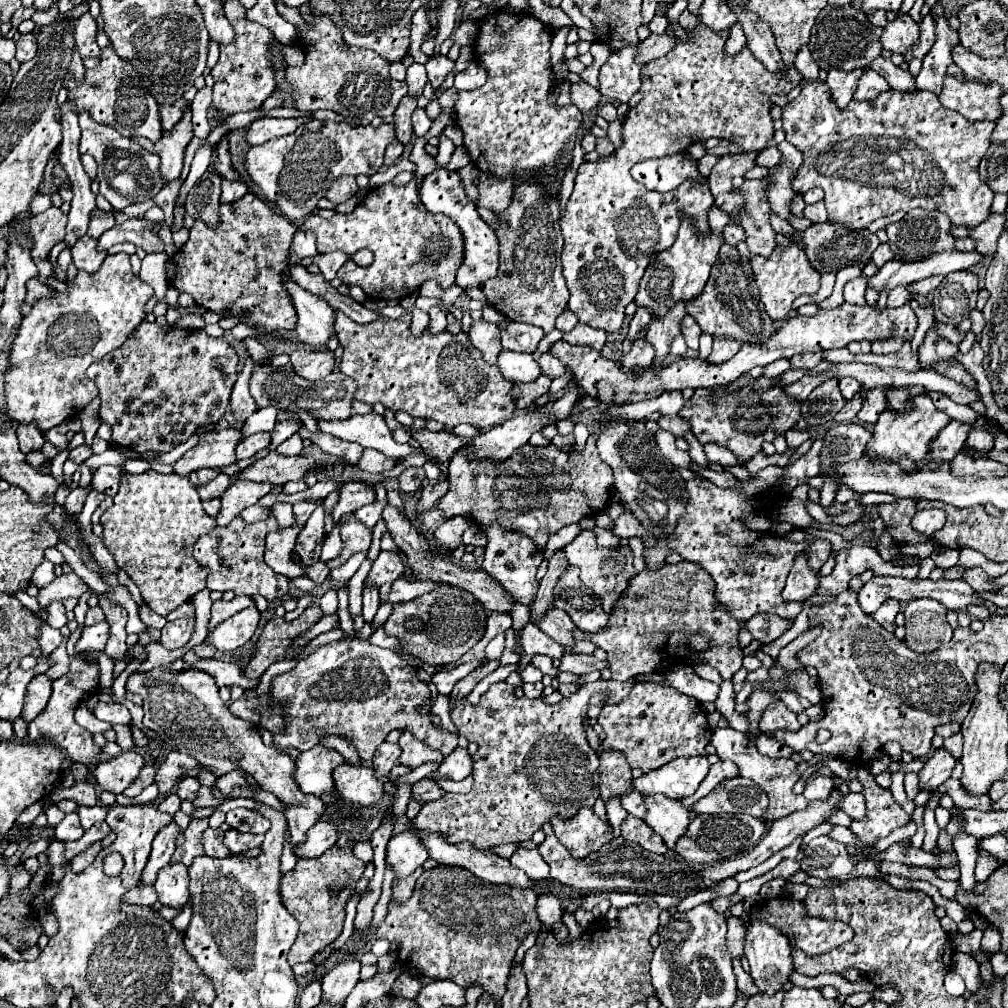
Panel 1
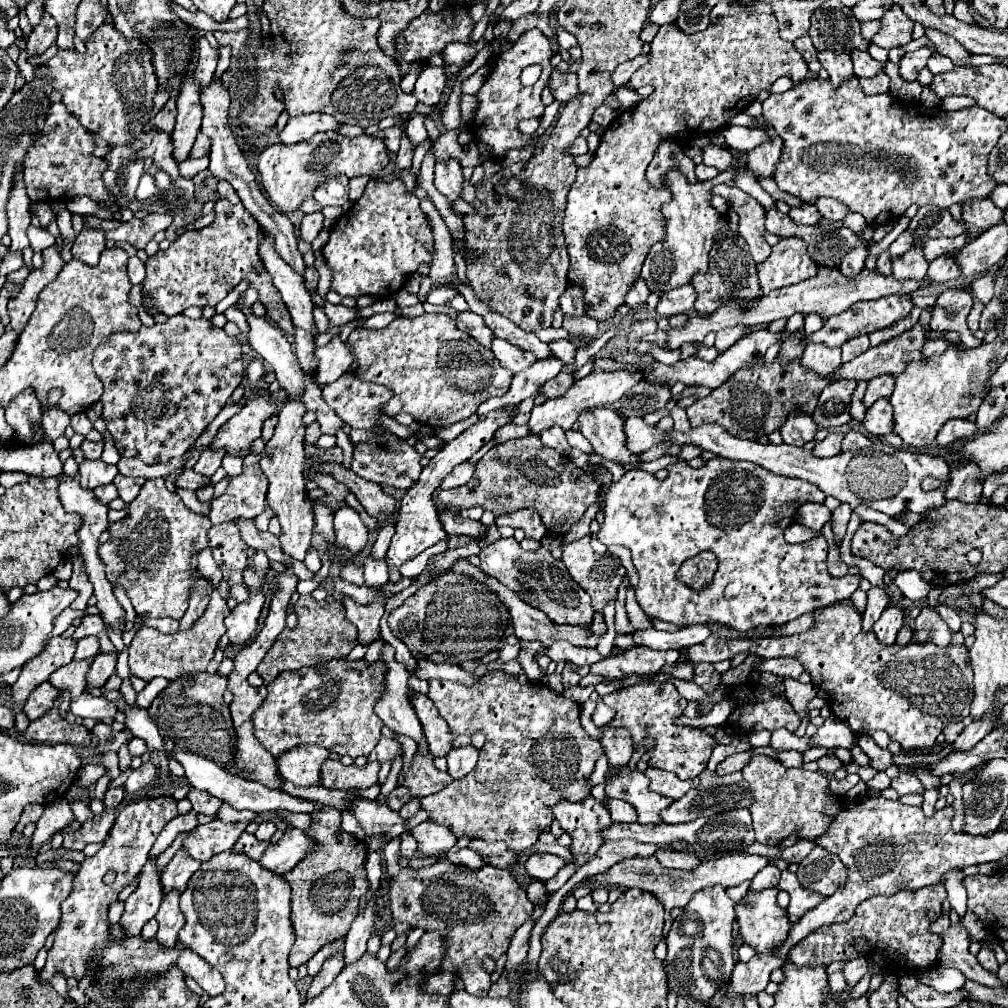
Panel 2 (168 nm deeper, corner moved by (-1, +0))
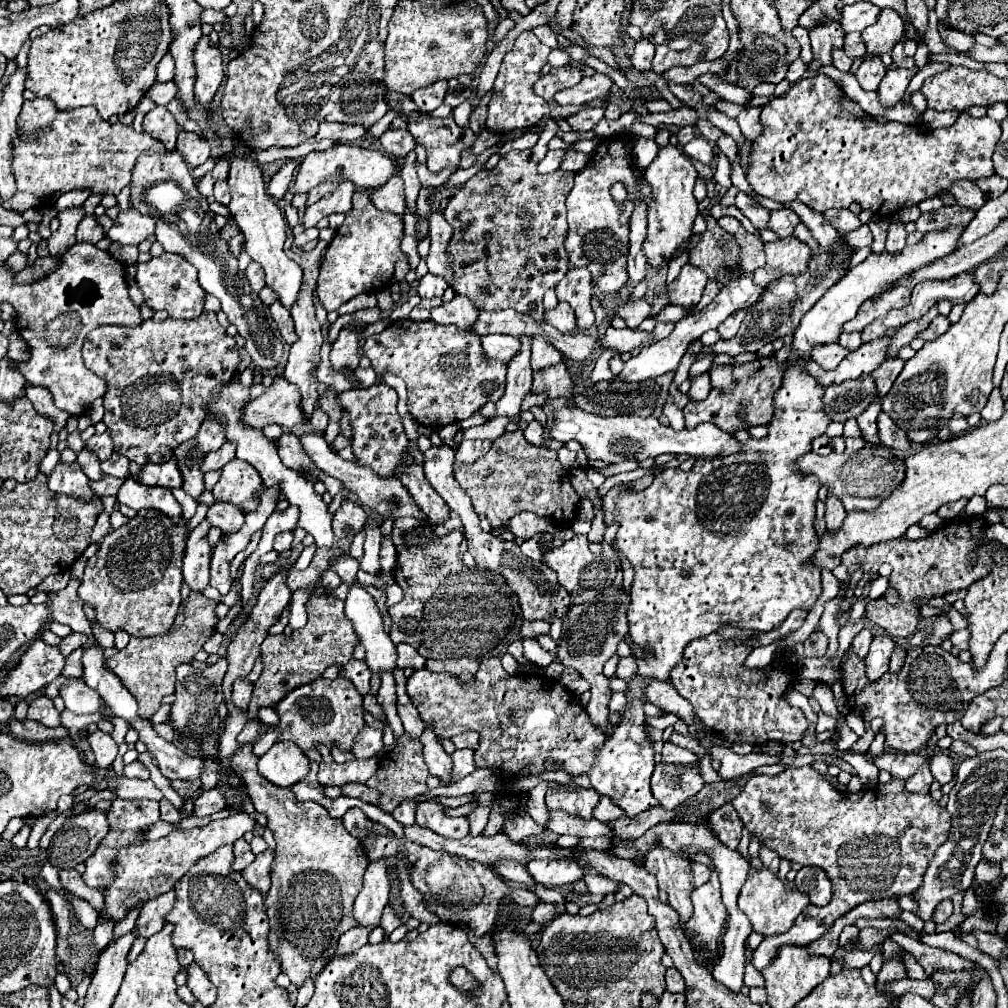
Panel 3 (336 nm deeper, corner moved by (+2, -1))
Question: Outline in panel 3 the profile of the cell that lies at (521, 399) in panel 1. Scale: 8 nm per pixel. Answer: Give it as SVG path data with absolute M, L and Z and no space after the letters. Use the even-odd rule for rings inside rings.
M535 337L533 339L533 355L531 355L531 367L533 371L539 371L547 365L555 365L563 359L561 351L557 347L553 347L545 337Z

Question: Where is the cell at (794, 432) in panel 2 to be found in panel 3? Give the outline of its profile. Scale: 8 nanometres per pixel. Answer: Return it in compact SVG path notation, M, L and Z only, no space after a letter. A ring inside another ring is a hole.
M947 227L941 231L931 231L921 243L905 247L899 253L871 253L863 263L851 267L841 281L837 281L817 303L807 317L799 323L793 339L793 351L787 359L787 369L783 373L783 383L773 397L773 419L769 421L765 439L747 439L741 443L741 451L729 457L699 457L691 471L665 469L655 481L641 493L625 491L621 485L613 487L603 497L605 523L619 523L619 533L613 541L621 549L635 569L635 579L631 587L631 605L627 609L629 617L629 637L631 641L647 651L651 659L633 655L637 661L637 675L627 681L627 709L621 713L619 725L613 729L609 739L597 749L595 765L589 769L591 787L599 795L607 795L617 807L625 811L627 817L635 817L657 805L651 797L649 779L653 773L653 739L649 737L645 725L647 717L643 705L647 703L645 687L649 679L667 681L671 669L683 659L683 649L689 641L707 637L723 625L735 625L739 629L771 631L777 629L793 609L811 609L821 595L821 573L811 565L811 553L817 549L817 535L813 529L815 521L815 501L821 487L815 475L801 473L795 463L799 457L811 451L811 441L827 431L831 417L823 411L825 389L819 381L807 373L805 361L811 359L815 345L827 345L839 341L841 329L851 321L859 307L887 289L895 287L899 279L909 277L921 267L947 257L955 251L959 237L965 227Z

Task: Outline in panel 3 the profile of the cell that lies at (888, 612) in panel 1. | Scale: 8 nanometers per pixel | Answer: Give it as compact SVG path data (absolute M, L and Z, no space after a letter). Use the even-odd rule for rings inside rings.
M877 635L871 643L871 649L865 657L865 665L867 665L867 679L873 683L873 681L879 681L883 677L883 673L889 671L889 659L891 659L891 653L893 653L893 647L895 643L891 641L891 637L883 637L883 635Z

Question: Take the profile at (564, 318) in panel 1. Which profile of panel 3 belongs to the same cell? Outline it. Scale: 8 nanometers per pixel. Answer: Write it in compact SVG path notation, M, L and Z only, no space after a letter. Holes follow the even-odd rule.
M587 267L569 269L555 287L557 299L567 301L577 315L577 329L593 327L595 313L591 309L591 273Z

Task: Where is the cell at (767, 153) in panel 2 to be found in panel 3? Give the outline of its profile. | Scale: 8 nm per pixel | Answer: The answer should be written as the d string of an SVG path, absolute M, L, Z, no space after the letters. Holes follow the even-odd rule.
M749 107L749 109L743 109L735 119L741 127L741 133L745 139L749 141L755 141L755 137L759 137L761 133L761 125L759 125L759 113L761 113L761 107Z

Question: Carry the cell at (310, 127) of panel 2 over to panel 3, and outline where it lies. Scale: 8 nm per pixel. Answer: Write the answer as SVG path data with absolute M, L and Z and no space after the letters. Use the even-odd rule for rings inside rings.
M323 123L315 139L331 139L335 143L349 143L357 141L367 133L363 125L349 125L349 123Z

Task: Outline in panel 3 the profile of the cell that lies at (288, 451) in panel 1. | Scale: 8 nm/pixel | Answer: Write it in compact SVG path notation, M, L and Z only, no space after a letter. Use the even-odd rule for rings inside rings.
M317 409L317 411L311 415L311 421L309 421L309 423L311 423L311 427L313 427L315 431L321 433L321 431L327 427L327 421L329 421L329 419L327 419L327 413L325 413L323 409Z

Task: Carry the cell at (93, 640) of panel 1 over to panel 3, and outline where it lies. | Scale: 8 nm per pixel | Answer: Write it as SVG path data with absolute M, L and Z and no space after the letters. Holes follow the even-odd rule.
M81 649L73 651L67 661L65 661L65 667L63 667L63 675L65 677L81 677L83 673L83 665L81 665Z

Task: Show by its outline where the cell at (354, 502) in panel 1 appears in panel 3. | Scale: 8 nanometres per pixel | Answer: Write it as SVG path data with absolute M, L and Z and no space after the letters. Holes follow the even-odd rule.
M285 431L285 433L277 439L277 453L279 453L283 465L289 467L289 469L321 473L315 465L311 465L311 459L307 459L307 455L303 453L297 435L291 433L291 431Z

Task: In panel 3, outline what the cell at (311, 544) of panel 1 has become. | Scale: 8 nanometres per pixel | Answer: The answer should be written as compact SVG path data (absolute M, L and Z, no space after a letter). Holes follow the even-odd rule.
M299 591L299 593L293 593L291 597L291 611L289 611L289 625L293 629L301 629L305 627L307 623L307 609L305 609L305 603L307 603L309 595Z

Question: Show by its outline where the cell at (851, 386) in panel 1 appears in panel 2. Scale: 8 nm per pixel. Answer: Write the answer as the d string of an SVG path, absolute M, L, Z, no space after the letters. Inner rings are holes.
M860 380L860 382L856 384L856 388L854 388L854 392L852 392L852 404L850 404L852 418L858 420L858 422L862 422L862 416L864 416L864 412L866 412L866 406L862 404L864 392L866 392L866 382Z

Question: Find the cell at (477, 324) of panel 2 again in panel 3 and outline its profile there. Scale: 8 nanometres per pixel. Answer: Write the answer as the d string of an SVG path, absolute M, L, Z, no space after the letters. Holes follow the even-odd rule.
M455 295L451 301L431 309L431 321L439 325L457 325L459 329L471 331L471 321L475 321L477 309L473 301L465 295Z

